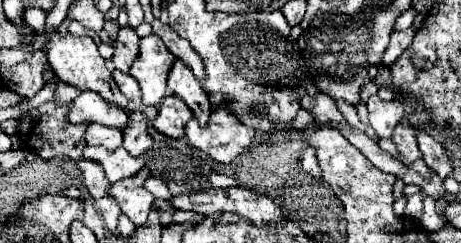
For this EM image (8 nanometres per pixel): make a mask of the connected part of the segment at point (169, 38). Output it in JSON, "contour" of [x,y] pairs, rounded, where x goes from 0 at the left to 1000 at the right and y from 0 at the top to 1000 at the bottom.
{"contour":[[[332,86],[332,136],[345,144],[358,177],[358,193],[397,259],[406,259],[406,276],[414,276],[414,292],[423,300],[423,317],[432,325],[432,342],[440,342],[445,325],[445,292],[440,292],[440,251],[432,243],[427,210],[414,193],[414,177],[397,152],[388,152],[367,103],[354,103],[349,86]]]}

